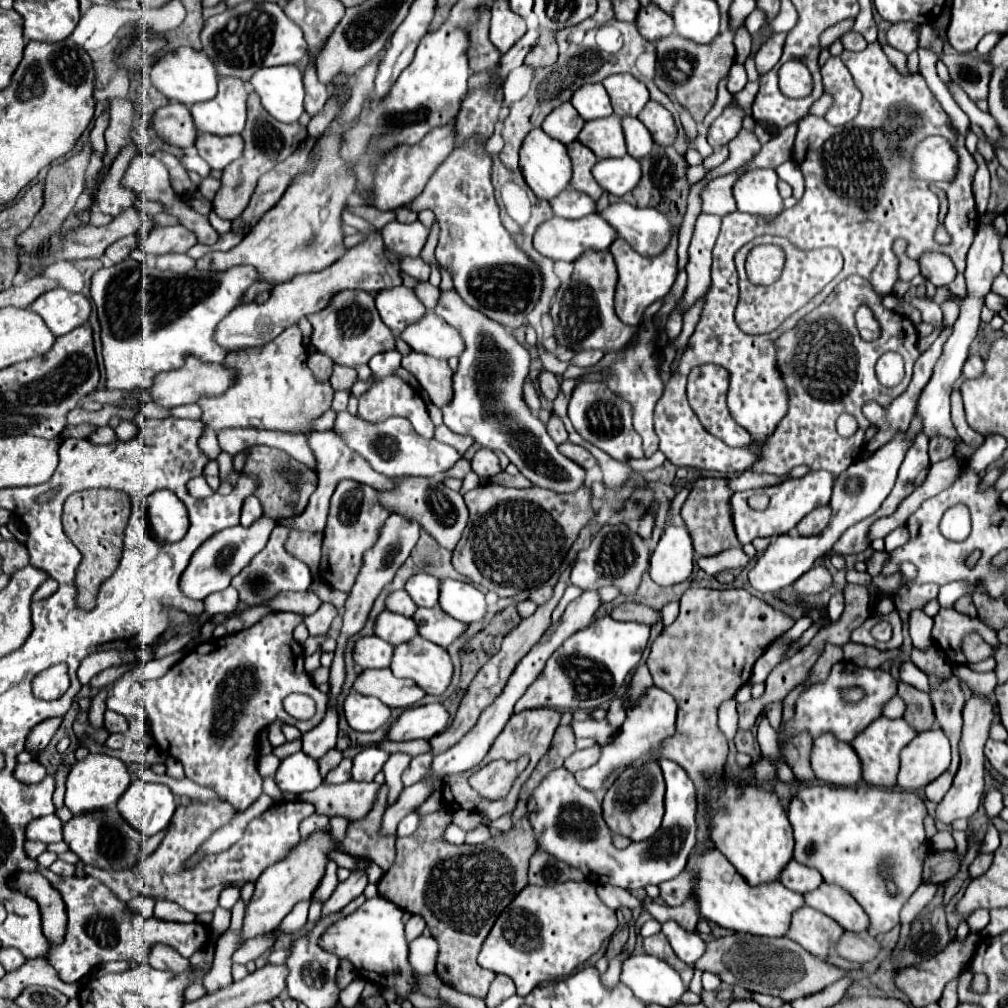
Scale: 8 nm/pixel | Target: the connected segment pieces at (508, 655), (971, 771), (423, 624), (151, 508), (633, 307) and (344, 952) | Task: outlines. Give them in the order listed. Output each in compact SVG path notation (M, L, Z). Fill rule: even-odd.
M574 560L570 562L568 570L562 572L558 584L554 586L554 594L552 594L550 602L538 606L538 610L536 610L530 618L522 620L516 628L512 628L512 630L504 636L504 642L502 642L500 652L494 654L494 656L492 656L492 658L490 658L490 660L478 670L478 674L476 674L474 680L470 682L470 686L468 686L468 690L466 690L466 694L464 694L464 698L462 698L462 702L460 702L460 706L458 706L458 712L456 712L452 724L450 724L446 730L442 730L442 734L438 734L438 736L434 736L434 738L430 740L430 744L432 744L432 754L440 754L440 752L448 750L450 746L454 746L458 740L462 740L462 736L464 736L464 734L476 724L476 720L478 720L478 716L482 714L482 710L484 710L484 708L486 708L486 706L488 706L488 704L490 704L490 702L502 692L502 688L506 686L510 674L514 672L514 666L520 662L520 658L522 658L524 654L528 654L528 650L540 640L540 636L542 636L542 634L546 632L546 628L550 626L550 622L552 622L552 620L550 620L552 610L556 608L558 600L562 598L566 586L568 586L568 578L570 578L570 568L572 568L572 566L574 566Z
M974 694L968 698L966 706L964 706L964 726L962 726L962 740L960 740L960 768L954 776L954 784L948 790L948 794L942 798L942 802L938 802L936 806L936 820L940 820L942 824L952 824L958 818L970 818L982 798L984 798L984 744L986 738L990 734L990 726L996 718L996 708L994 708L994 700L990 696L982 696L982 694Z
M440 606L434 608L418 608L418 614L414 614L414 622L418 626L418 634L438 646L448 646L454 642L464 630L466 624L450 618Z
M158 490L148 498L148 514L160 542L178 542L188 532L186 506L170 490Z
M674 228L674 242L670 242L670 246L666 246L664 254L658 254L654 258L646 258L642 254L638 254L636 250L632 250L632 246L622 240L622 238L616 238L610 246L610 252L616 260L616 268L618 268L618 284L616 284L616 296L614 296L614 308L616 308L616 314L618 318L624 322L624 324L630 324L630 326L638 326L640 320L642 320L642 312L656 300L664 298L674 280L676 280L676 248L678 248L678 232Z
M382 896L366 900L358 910L328 926L318 940L318 946L322 946L322 950L330 954L336 954L340 960L348 960L354 966L356 974L366 978L368 982L386 988L394 986L402 998L406 998L410 990L438 998L438 990L444 986L436 974L422 976L410 968L408 942L404 938L404 924L402 924L402 910Z

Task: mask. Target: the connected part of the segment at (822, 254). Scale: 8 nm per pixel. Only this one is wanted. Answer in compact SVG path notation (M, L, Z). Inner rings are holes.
M760 236L760 240L752 240L746 246L742 246L734 258L736 262L736 270L739 277L738 286L740 295L736 306L736 322L740 326L742 332L746 334L764 334L764 332L772 332L776 330L792 312L796 312L800 306L804 306L812 296L816 296L840 270L843 268L842 254L838 254L838 250L834 248L818 248L818 250L799 250L792 246L790 242L786 242L786 238L778 238L778 236ZM762 242L772 242L784 248L786 252L786 262L782 271L780 280L776 280L770 286L758 286L752 284L746 278L746 270L744 270L744 260L748 250L752 250L756 244Z

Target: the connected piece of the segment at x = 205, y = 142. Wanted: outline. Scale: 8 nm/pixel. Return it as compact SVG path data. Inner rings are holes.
M198 134L194 142L200 158L204 158L212 170L224 170L232 160L242 156L244 140L240 134L216 136L216 134Z

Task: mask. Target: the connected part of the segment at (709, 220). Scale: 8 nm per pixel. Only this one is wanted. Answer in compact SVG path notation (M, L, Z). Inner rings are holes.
M700 214L694 228L694 238L690 244L690 262L686 266L688 272L688 286L684 296L678 302L678 308L688 310L700 296L704 296L710 288L710 264L712 264L712 248L716 242L716 236L720 232L720 220L718 216Z

